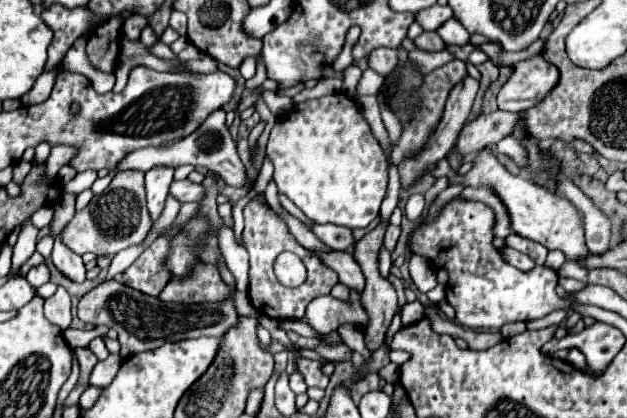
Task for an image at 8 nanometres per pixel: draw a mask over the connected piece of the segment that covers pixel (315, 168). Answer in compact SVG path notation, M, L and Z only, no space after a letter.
M337 92L337 94L329 94L329 96L323 96L323 98L317 98L317 100L305 100L305 102L299 102L293 106L293 110L283 118L279 118L271 130L271 136L269 136L269 142L267 142L267 158L273 162L275 166L275 174L273 174L273 180L279 188L281 194L285 194L289 200L295 202L295 206L311 220L319 222L319 224L327 224L327 222L333 222L333 224L339 224L339 226L347 226L351 230L355 228L365 228L369 226L369 222L373 222L377 216L379 216L379 208L381 208L381 202L385 198L385 192L387 192L387 158L377 142L377 138L373 136L371 132L371 126L367 124L367 120L363 118L361 114L361 108L359 104L347 96L345 92Z

